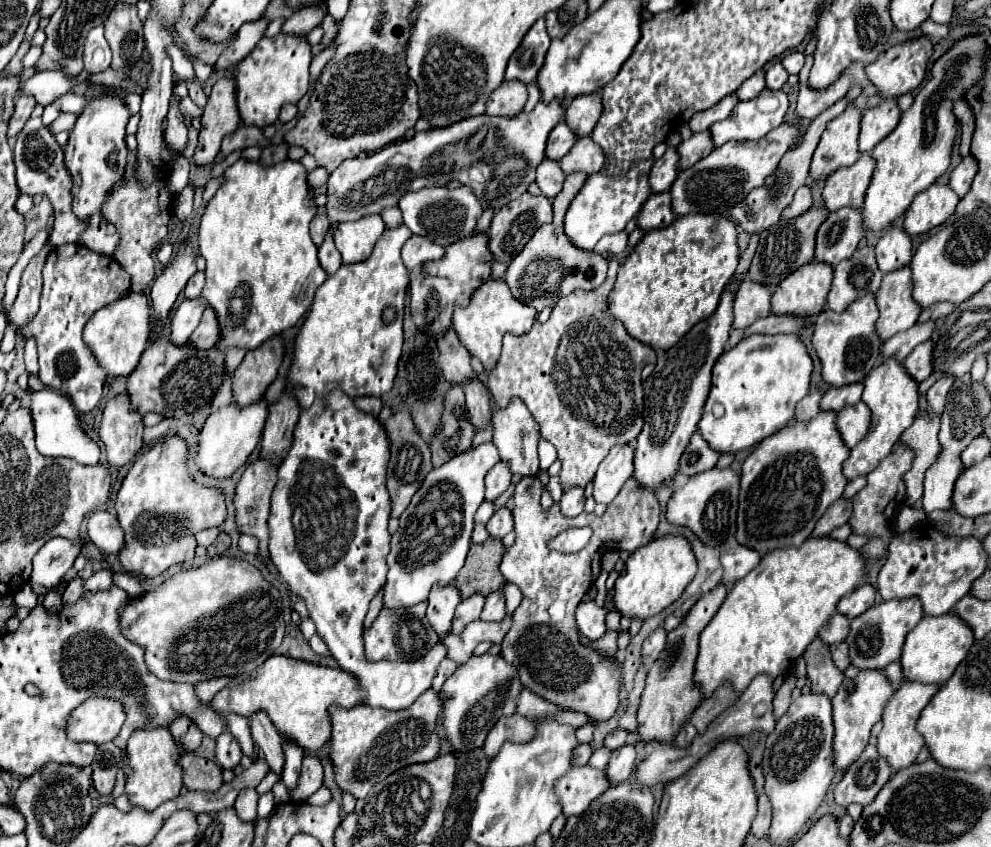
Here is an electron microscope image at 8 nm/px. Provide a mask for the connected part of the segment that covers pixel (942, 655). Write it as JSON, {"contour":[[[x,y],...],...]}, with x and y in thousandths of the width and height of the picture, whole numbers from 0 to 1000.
{"contour":[[[958,723],[948,730],[943,727],[931,727],[929,734],[915,749],[913,763],[911,763],[911,774],[909,774],[909,791],[911,791],[911,803],[915,805],[931,805],[931,808],[954,808],[968,782],[976,774],[978,765],[982,763],[982,746],[978,739],[966,730],[966,725]]]}

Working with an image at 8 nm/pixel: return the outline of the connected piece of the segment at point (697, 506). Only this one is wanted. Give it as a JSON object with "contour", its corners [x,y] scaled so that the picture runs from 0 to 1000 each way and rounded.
{"contour":[[[717,553],[709,560],[701,560],[689,576],[683,576],[673,593],[673,614],[681,621],[695,623],[711,645],[728,645],[732,638],[742,633],[746,562],[738,555]]]}

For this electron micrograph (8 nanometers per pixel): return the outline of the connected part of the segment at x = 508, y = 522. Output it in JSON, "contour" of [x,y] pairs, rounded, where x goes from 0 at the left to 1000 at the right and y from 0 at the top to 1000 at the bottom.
{"contour":[[[512,600],[502,602],[495,609],[495,614],[491,616],[491,628],[495,635],[508,635],[516,626],[518,626],[518,609],[516,609],[516,602],[512,602]]]}

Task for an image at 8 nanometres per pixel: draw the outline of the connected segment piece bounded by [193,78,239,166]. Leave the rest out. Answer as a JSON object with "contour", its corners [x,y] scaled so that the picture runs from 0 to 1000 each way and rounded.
{"contour":[[[223,92],[217,97],[215,109],[211,111],[209,125],[203,137],[201,170],[195,182],[199,196],[215,194],[221,182],[223,168],[231,156],[241,151],[241,132],[237,120],[237,97],[233,92]]]}

